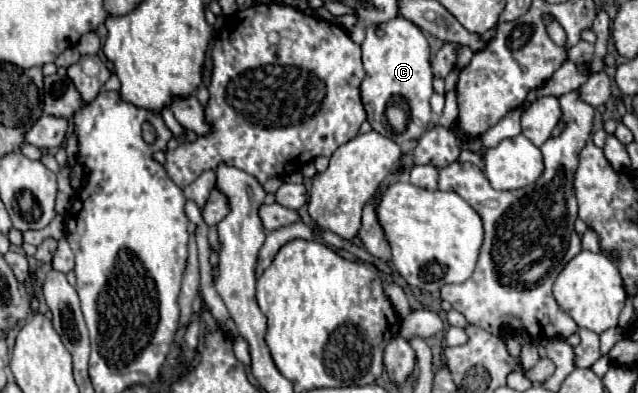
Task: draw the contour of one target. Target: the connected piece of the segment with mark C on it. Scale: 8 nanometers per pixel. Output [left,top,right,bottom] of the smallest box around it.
[361,16,433,144]

